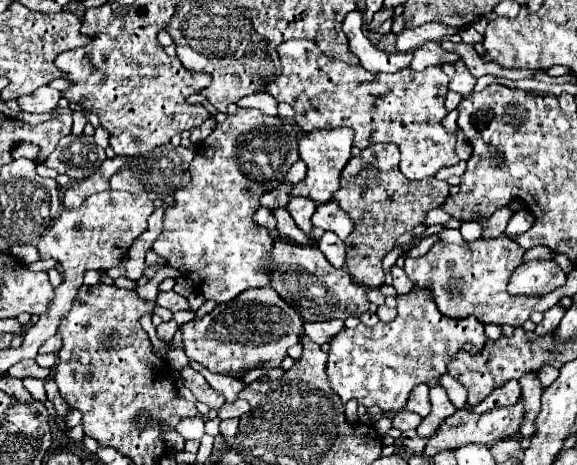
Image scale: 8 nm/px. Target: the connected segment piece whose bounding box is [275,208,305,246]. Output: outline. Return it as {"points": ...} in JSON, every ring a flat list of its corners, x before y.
{"points":[[277,208,275,210,275,218,277,218,277,232,285,238,289,238,295,244,305,246,305,232,301,232,297,228,297,224,293,224,293,218,289,216,289,212,285,208]]}

